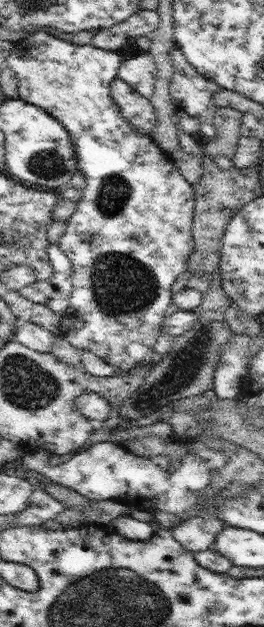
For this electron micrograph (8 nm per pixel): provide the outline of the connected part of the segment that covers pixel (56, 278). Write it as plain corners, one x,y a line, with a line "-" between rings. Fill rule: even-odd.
59,243
50,244
47,255
53,266
53,277
50,280
36,281
18,292
28,300
48,306
56,314
64,314
69,307
73,289
73,266

